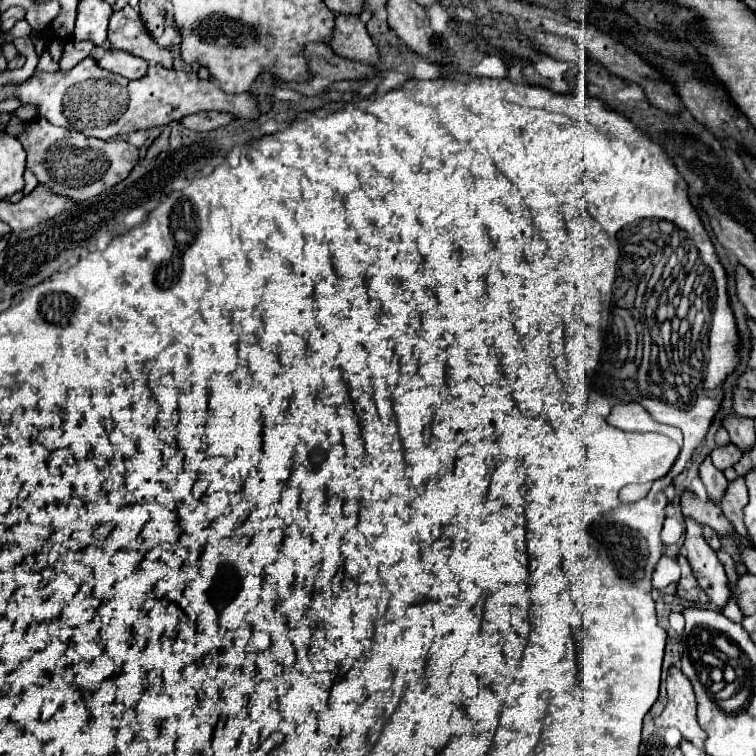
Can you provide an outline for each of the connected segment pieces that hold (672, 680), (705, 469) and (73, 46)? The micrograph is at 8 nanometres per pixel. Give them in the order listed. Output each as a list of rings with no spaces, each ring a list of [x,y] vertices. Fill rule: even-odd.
[[[671,666],[667,674],[667,694],[669,704],[661,712],[661,716],[655,718],[655,724],[675,726],[685,740],[693,744],[703,744],[707,740],[707,734],[697,724],[697,702],[693,686],[689,678],[675,666]]]
[[[707,458],[701,468],[699,468],[699,474],[701,474],[701,480],[707,488],[707,494],[713,502],[721,502],[721,498],[725,496],[725,490],[727,490],[727,480],[723,476],[721,470],[715,470],[715,466],[711,464],[711,458]]]
[[[77,40],[67,42],[65,52],[63,52],[61,60],[59,60],[59,70],[71,70],[71,66],[75,66],[83,58],[87,58],[93,48],[95,48],[95,44],[89,42],[89,40],[85,40],[85,42],[77,42]]]

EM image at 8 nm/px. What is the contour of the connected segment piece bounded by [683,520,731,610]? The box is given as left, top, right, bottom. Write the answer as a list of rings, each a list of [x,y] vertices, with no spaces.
[[[685,520],[685,526],[687,526],[687,532],[685,532],[683,550],[685,550],[685,556],[687,556],[689,564],[691,564],[693,576],[697,578],[699,586],[705,588],[711,602],[719,610],[723,610],[729,596],[731,596],[725,570],[723,570],[717,554],[703,540],[701,526],[695,526],[693,522],[687,522],[687,520]]]

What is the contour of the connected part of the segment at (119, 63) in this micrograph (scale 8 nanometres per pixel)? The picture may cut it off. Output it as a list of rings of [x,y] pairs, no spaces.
[[[105,50],[99,56],[93,56],[93,60],[99,68],[125,76],[129,80],[137,80],[147,72],[147,62],[143,62],[143,58],[135,58],[123,50]]]

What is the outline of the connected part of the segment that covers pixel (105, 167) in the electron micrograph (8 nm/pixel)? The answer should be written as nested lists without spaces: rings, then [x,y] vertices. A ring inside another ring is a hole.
[[[47,118],[29,120],[25,130],[17,134],[17,140],[23,144],[27,152],[27,168],[37,176],[39,184],[47,186],[53,194],[67,196],[75,202],[87,200],[107,188],[113,188],[125,180],[137,164],[135,146],[123,140],[105,142],[99,138],[89,138],[77,130],[53,126],[47,122]]]

